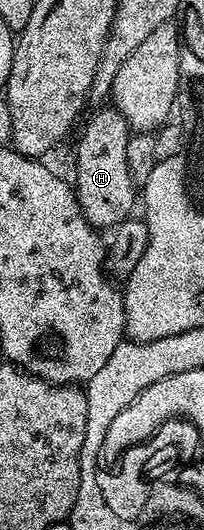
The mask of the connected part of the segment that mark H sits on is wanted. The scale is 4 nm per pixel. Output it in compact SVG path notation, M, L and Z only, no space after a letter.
M99 107L91 117L91 122L83 129L83 134L79 137L79 146L75 149L75 181L73 188L75 197L79 201L79 207L85 219L93 227L114 227L121 224L132 216L134 207L137 205L137 186L135 180L129 175L129 163L125 159L125 147L129 147L129 139L132 135L132 128L127 124L125 118L119 114L114 107Z

